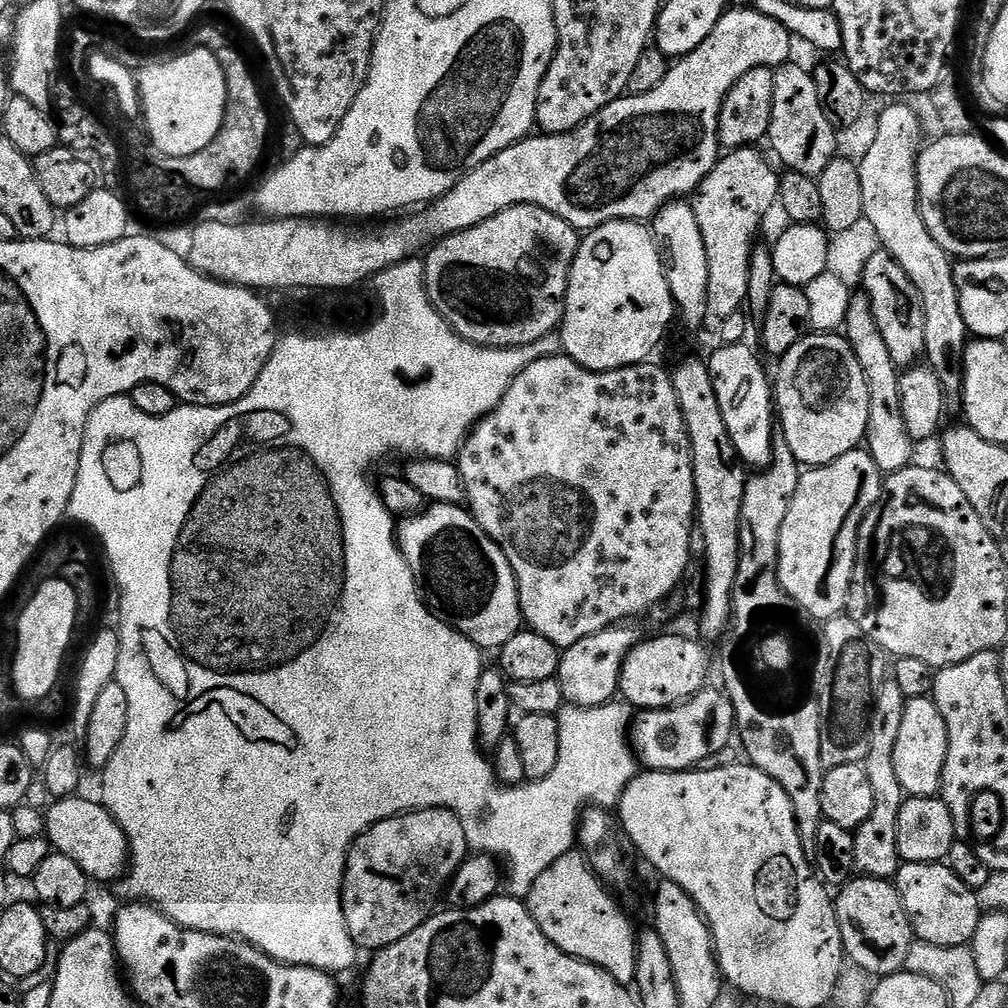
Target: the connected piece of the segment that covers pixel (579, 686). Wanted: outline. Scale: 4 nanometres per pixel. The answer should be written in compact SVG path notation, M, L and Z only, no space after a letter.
M632 626L603 628L598 634L590 634L590 638L582 638L582 642L574 642L574 646L563 649L555 679L560 681L562 694L571 707L597 708L617 695L622 662L638 642L635 630L628 627Z

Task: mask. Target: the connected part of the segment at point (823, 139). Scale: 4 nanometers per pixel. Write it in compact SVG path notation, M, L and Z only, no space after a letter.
M796 62L781 64L775 69L774 106L766 137L776 151L775 159L785 165L789 172L806 174L817 178L826 170L826 166L837 155L837 129L826 118L822 110L822 102L818 98L818 86L814 86L814 78L806 67L799 68Z

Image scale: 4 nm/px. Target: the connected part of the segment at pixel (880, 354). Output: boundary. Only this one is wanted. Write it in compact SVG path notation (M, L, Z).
M853 295L850 310L846 310L846 322L842 332L858 358L858 366L862 366L862 374L866 374L866 386L870 390L866 451L874 458L881 473L891 474L909 467L913 463L914 442L906 430L906 422L902 422L900 372L894 358L890 358L890 349L886 347L886 342L882 339L882 330L878 330L878 324L874 322L867 296Z

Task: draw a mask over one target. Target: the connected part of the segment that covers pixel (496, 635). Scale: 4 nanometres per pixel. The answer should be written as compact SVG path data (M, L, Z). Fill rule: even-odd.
M429 503L417 516L401 519L398 524L400 552L406 558L409 570L414 574L421 597L427 601L433 616L458 630L470 642L482 650L498 650L510 638L522 631L520 595L516 575L502 550L478 526L471 511L458 504Z

